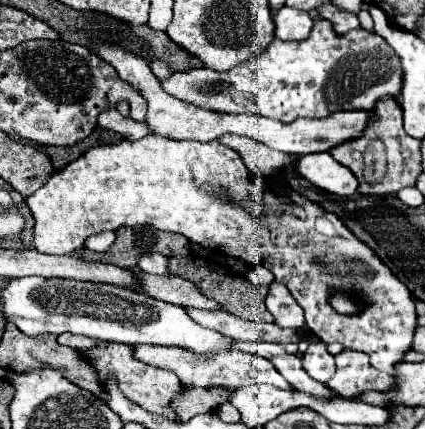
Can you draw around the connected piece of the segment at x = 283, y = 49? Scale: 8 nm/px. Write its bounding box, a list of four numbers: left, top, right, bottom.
[160,19,402,123]

